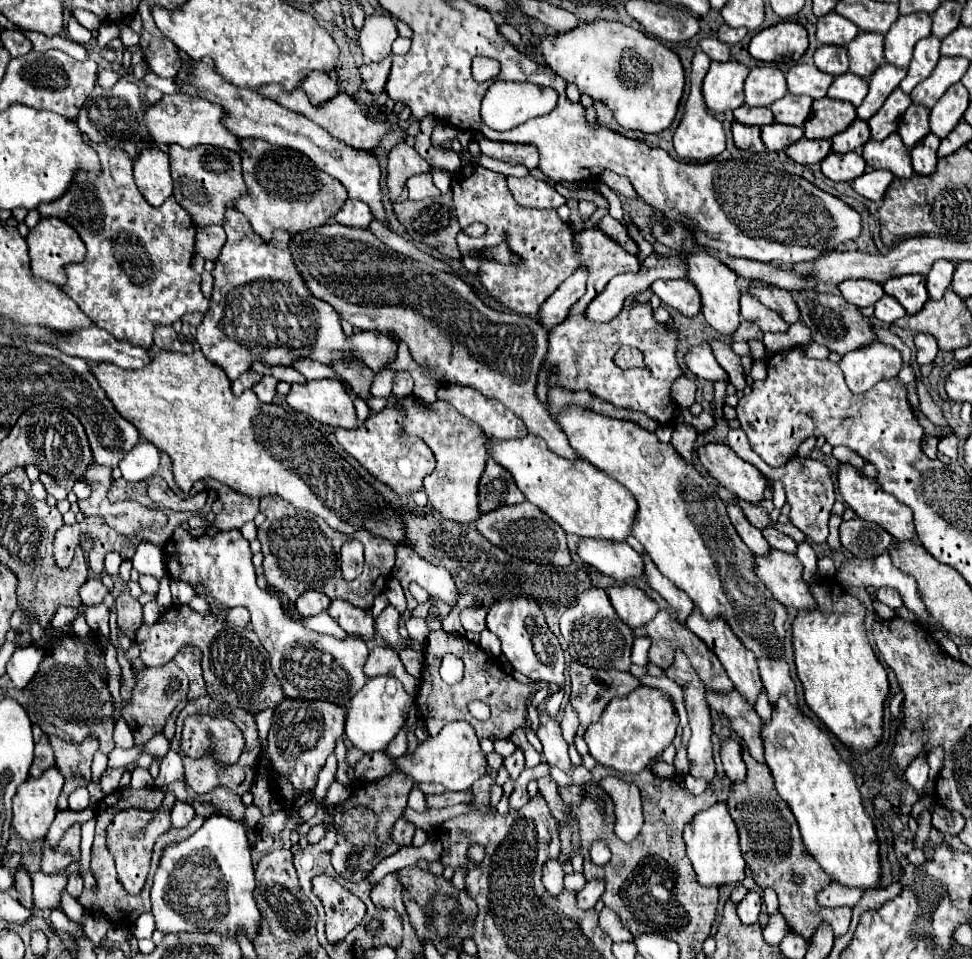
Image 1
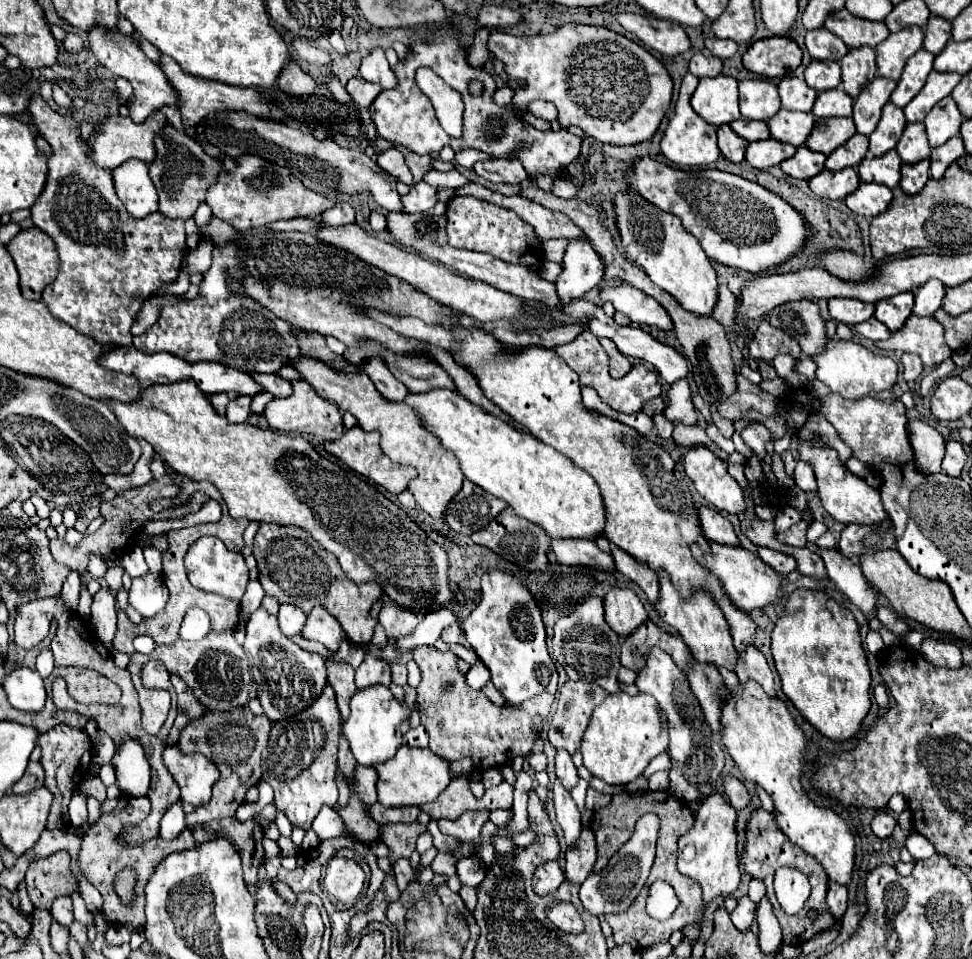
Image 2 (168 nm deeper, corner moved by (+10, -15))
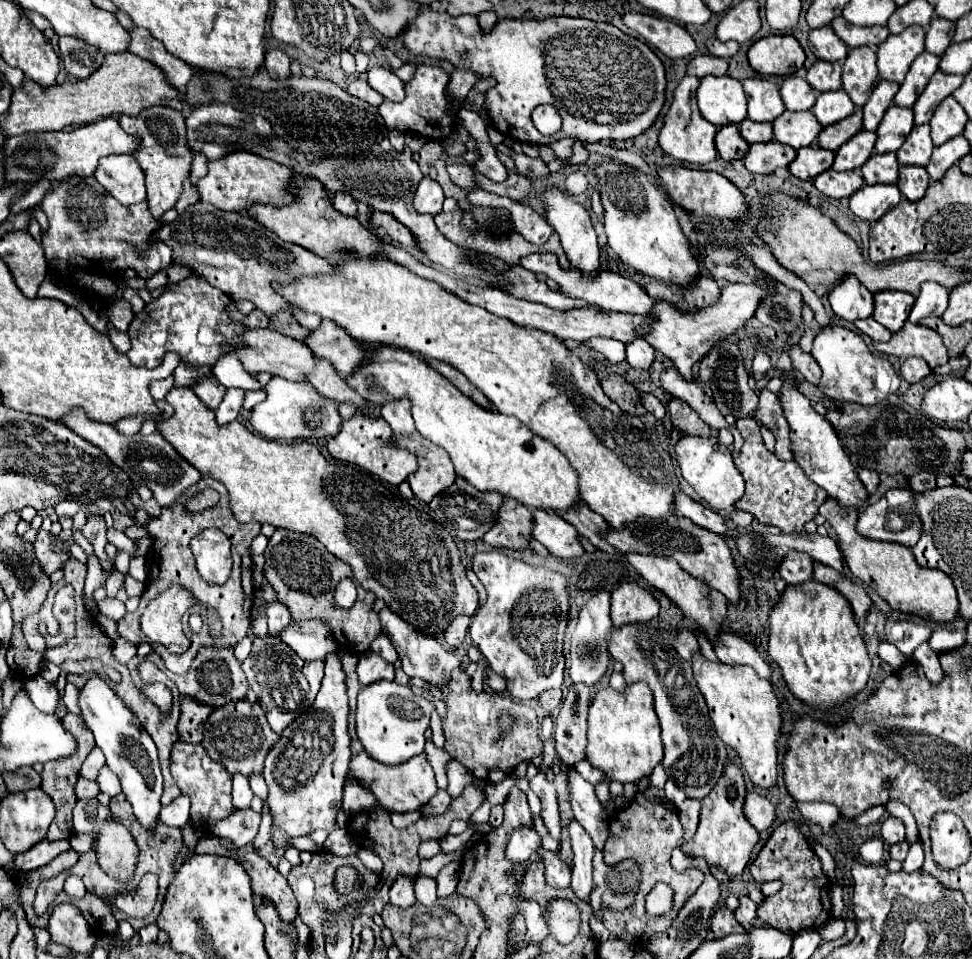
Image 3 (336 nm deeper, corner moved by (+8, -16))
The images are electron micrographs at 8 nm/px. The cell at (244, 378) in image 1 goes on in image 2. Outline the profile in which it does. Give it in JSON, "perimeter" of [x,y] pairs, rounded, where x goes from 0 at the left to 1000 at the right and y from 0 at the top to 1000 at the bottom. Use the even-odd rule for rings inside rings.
{"perimeter":[[[219,410],[219,412],[215,412],[215,418],[225,433],[231,433],[231,424],[234,424],[236,416],[242,416],[242,414],[244,414],[244,410]]]}

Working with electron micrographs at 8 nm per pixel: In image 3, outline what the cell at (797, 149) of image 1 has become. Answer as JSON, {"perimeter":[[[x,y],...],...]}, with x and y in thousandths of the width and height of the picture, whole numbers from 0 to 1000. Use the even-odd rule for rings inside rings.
{"perimeter":[[[843,152],[822,154],[820,165],[812,171],[812,179],[824,188],[836,188],[841,181],[855,175],[857,163],[859,161],[855,156],[849,156]]]}

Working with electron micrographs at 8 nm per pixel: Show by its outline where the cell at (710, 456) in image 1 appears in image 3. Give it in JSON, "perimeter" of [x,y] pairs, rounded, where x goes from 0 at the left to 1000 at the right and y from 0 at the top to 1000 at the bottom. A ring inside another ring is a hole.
{"perimeter":[[[703,455],[697,465],[697,482],[701,488],[703,498],[711,505],[711,509],[719,515],[721,521],[725,521],[734,532],[754,532],[756,523],[764,517],[764,498],[760,490],[754,484],[754,475],[748,467],[736,469],[738,457],[719,457],[719,455]]]}

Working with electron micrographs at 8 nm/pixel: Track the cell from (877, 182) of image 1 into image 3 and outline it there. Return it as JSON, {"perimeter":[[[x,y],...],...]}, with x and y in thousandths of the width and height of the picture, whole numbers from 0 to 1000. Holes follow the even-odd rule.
{"perimeter":[[[890,192],[873,206],[876,221],[894,231],[902,231],[910,221],[921,217],[927,209],[927,200],[921,192]]]}

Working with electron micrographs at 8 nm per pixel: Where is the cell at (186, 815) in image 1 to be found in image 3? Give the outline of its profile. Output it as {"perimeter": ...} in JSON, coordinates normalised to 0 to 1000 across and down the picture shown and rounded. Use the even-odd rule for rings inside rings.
{"perimeter":[[[184,830],[174,840],[166,843],[164,853],[172,861],[188,863],[194,857],[194,834],[192,834],[192,830]]]}

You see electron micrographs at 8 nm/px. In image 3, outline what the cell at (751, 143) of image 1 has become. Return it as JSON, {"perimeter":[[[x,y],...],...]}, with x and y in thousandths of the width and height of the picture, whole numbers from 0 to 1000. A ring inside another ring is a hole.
{"perimeter":[[[748,129],[744,131],[738,142],[736,142],[736,152],[738,152],[738,158],[744,167],[752,169],[752,167],[762,167],[766,161],[769,161],[769,154],[771,150],[762,144],[760,136],[756,129]]]}

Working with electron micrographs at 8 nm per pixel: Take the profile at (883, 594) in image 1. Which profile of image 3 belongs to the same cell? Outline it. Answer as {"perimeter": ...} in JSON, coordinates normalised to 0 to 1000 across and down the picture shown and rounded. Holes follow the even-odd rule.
{"perimeter":[[[913,647],[910,651],[913,661],[915,661],[915,669],[923,674],[923,678],[931,684],[937,684],[937,680],[956,667],[958,663],[958,655],[950,653],[950,651],[939,651],[939,649],[923,649],[923,647]]]}

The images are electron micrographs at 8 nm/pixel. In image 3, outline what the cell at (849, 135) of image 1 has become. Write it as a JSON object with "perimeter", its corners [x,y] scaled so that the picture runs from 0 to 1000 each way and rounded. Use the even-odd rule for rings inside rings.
{"perimeter":[[[886,136],[859,158],[857,177],[884,177],[898,158],[900,138]]]}

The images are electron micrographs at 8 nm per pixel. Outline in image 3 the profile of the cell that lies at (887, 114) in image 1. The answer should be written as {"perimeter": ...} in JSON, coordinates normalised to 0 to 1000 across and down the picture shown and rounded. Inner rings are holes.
{"perimeter":[[[915,111],[910,117],[904,133],[902,133],[902,148],[900,156],[904,161],[910,158],[923,158],[929,150],[929,146],[935,142],[939,133],[939,117],[937,113],[927,111]]]}

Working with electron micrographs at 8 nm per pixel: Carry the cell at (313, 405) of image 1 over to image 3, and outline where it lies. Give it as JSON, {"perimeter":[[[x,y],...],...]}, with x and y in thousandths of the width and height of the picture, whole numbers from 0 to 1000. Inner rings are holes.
{"perimeter":[[[281,394],[275,403],[275,417],[264,421],[258,432],[258,444],[277,459],[306,459],[306,457],[343,457],[349,453],[351,434],[347,421],[324,409],[322,403],[312,398],[297,398],[293,394]]]}

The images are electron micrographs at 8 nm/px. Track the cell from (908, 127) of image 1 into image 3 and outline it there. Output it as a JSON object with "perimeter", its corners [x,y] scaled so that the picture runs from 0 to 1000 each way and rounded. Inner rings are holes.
{"perimeter":[[[956,129],[939,131],[937,140],[931,144],[929,152],[923,156],[925,171],[941,171],[941,173],[954,173],[960,158],[960,148],[956,142]]]}

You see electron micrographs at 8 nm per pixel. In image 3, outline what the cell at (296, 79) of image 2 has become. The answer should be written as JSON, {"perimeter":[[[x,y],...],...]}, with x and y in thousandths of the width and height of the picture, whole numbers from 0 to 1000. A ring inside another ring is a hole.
{"perimeter":[[[281,50],[281,52],[275,52],[275,58],[273,58],[273,71],[277,75],[277,79],[285,79],[285,81],[295,81],[299,79],[299,63],[293,54]]]}

